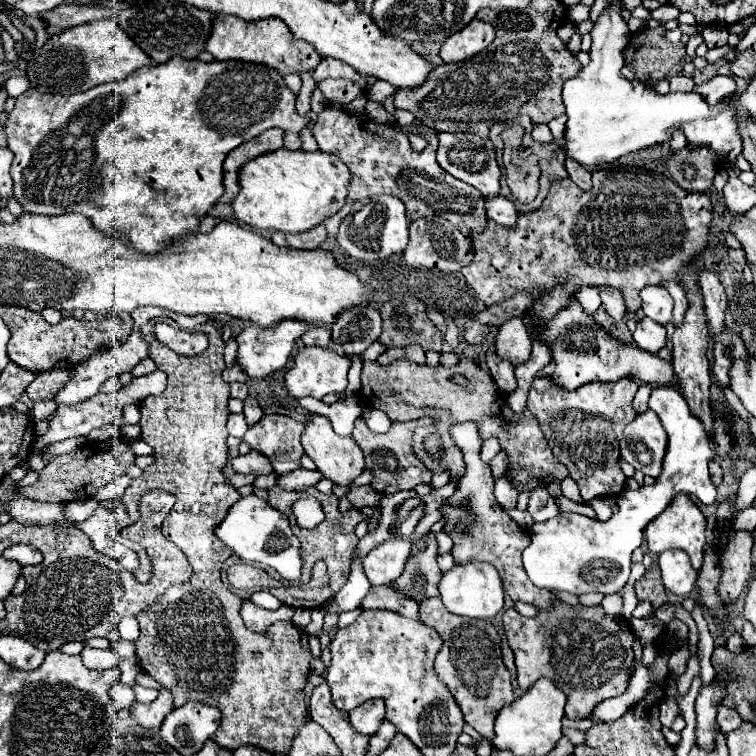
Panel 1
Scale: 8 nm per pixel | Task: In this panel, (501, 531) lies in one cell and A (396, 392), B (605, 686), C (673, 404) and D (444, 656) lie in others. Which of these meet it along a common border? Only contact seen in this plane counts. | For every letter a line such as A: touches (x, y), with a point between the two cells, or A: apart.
A: touches (459, 446)
B: touches (550, 605)
C: touches (525, 570)
D: apart

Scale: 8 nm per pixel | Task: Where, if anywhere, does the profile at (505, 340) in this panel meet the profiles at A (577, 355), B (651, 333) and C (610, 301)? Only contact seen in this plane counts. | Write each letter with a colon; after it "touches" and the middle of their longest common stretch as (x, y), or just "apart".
A: touches (527, 328)
B: apart
C: apart

